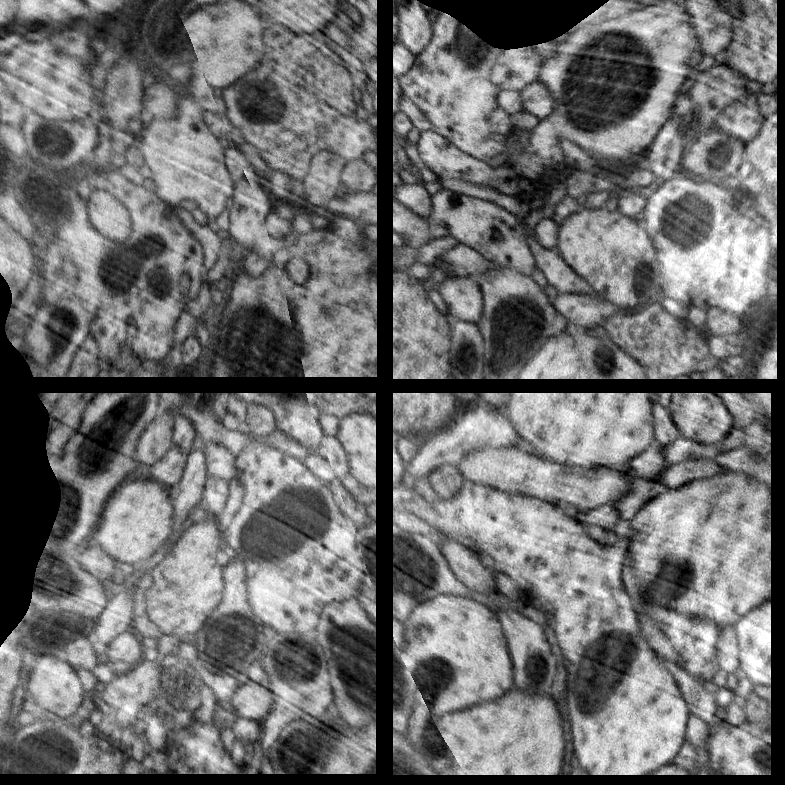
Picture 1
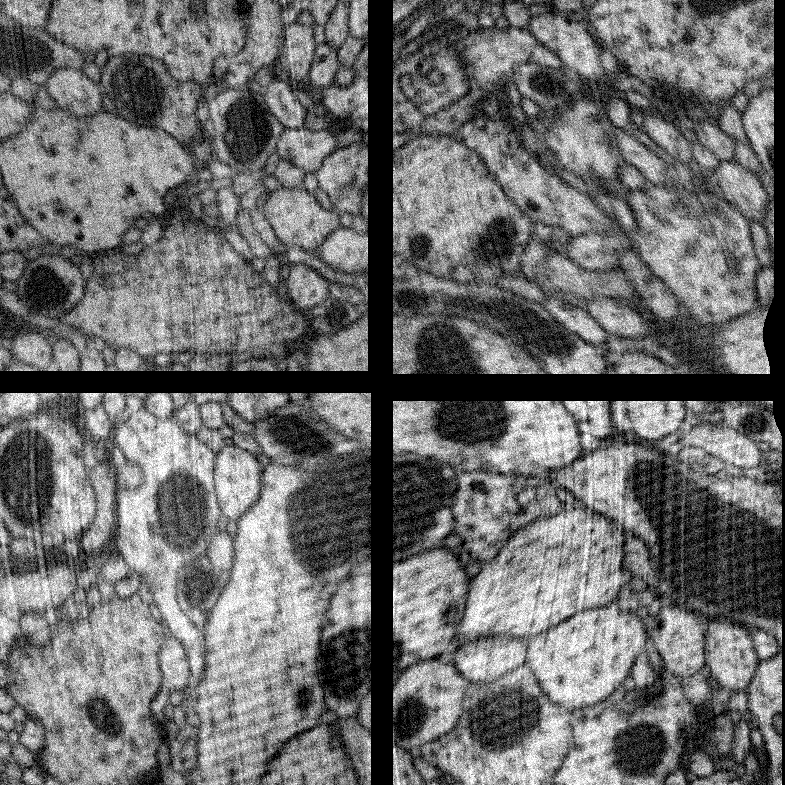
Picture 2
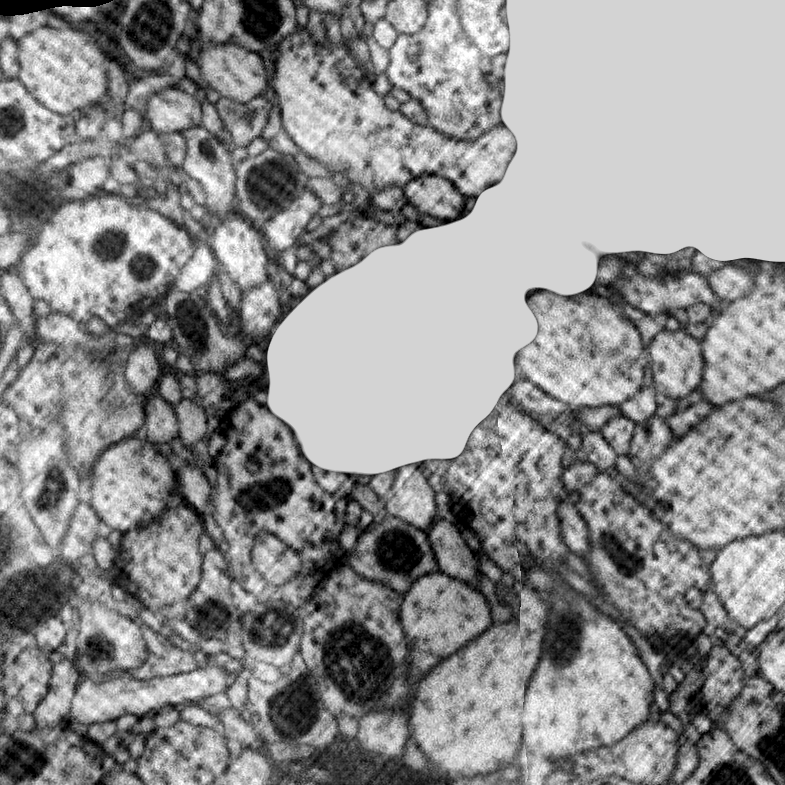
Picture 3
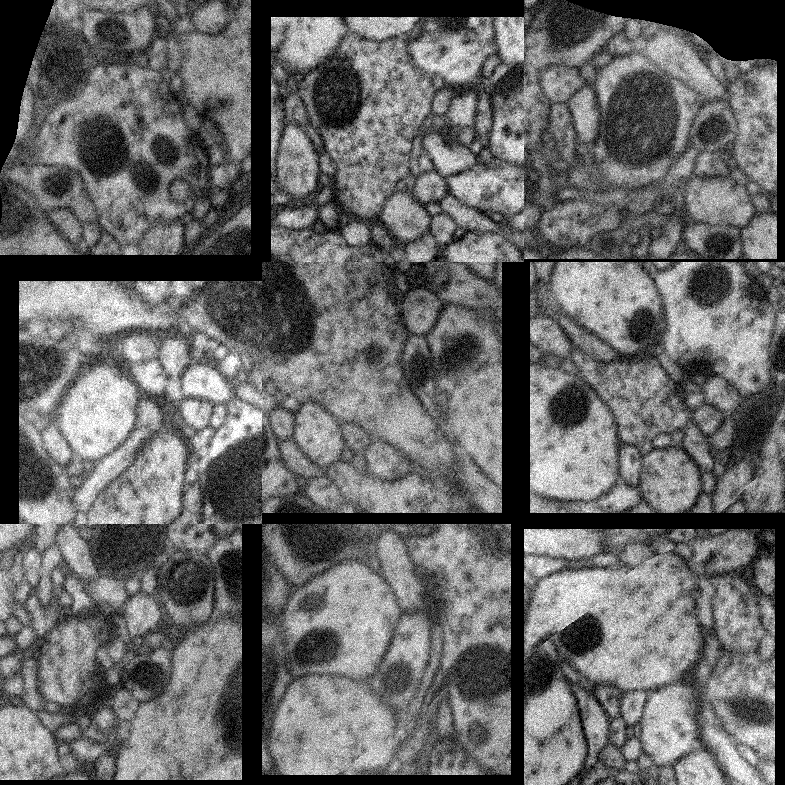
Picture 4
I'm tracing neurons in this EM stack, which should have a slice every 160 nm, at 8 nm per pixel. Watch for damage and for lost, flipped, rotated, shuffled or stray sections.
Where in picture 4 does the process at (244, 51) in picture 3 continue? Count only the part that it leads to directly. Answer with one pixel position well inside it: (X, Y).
(222, 81)

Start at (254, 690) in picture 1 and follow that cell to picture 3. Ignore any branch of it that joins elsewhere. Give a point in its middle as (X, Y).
(101, 702)

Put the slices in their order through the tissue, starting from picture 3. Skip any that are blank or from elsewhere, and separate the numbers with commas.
3, 1, 4, 2

